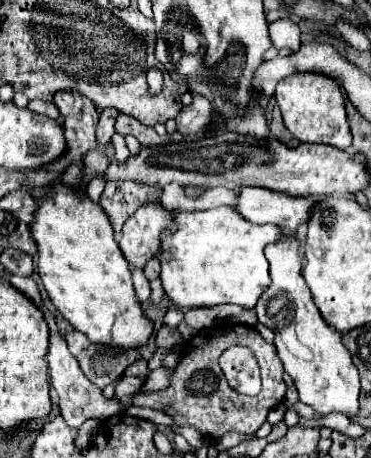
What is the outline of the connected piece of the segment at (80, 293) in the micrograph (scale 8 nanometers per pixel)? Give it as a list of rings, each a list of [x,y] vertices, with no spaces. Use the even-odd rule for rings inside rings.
[[[55,185],[49,195],[43,199],[43,205],[35,211],[35,221],[31,223],[31,233],[37,243],[37,267],[43,281],[43,287],[53,301],[53,305],[59,309],[59,313],[93,345],[109,345],[115,349],[127,351],[139,351],[149,337],[153,335],[153,321],[145,317],[141,303],[135,295],[133,283],[131,283],[131,267],[127,259],[121,255],[119,245],[113,239],[113,227],[103,213],[101,205],[93,203],[87,195],[73,195],[69,191],[69,185]],[[57,193],[63,193],[63,199],[51,199]]]

